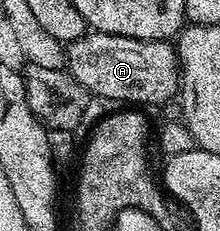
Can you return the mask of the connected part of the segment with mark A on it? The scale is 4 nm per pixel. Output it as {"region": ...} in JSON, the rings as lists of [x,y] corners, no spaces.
{"region":[[[88,32],[70,43],[66,52],[66,69],[91,96],[111,98],[116,104],[167,102],[181,89],[179,56],[167,40],[143,42],[139,38]]]}

